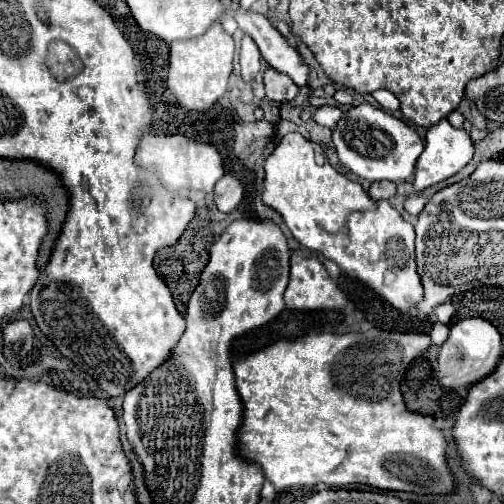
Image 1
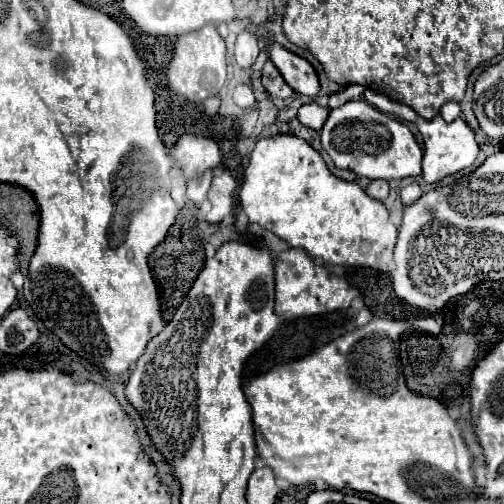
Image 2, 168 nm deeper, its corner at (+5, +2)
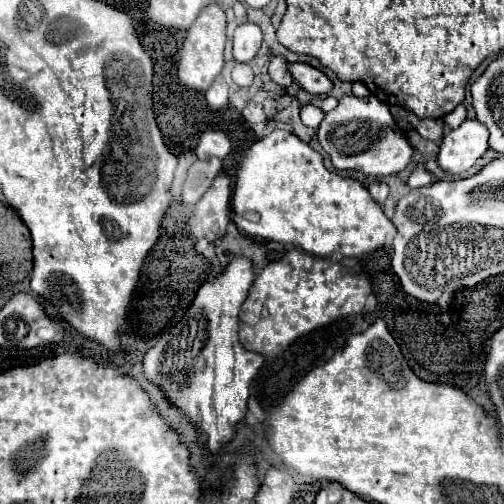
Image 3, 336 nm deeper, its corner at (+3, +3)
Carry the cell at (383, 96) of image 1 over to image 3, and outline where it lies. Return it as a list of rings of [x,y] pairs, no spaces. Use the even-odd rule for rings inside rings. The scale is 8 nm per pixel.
[[[466,119],[458,129],[446,131],[440,143],[438,165],[450,175],[466,173],[488,149],[488,129],[478,119]]]

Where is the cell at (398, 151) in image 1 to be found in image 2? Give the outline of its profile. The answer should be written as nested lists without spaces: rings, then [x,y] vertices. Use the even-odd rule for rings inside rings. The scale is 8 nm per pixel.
[[[348,100],[340,108],[330,110],[330,116],[322,128],[322,148],[330,154],[336,168],[352,170],[366,178],[408,178],[420,176],[422,150],[414,134],[396,118],[388,118],[364,100]]]

